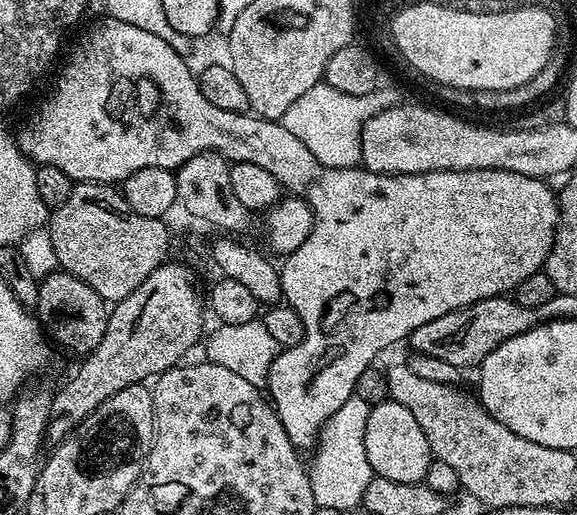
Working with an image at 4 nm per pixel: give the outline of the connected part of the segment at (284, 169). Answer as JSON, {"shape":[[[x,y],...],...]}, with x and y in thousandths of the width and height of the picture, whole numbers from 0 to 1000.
{"shape":[[[192,31],[182,33],[182,43],[173,43],[168,50],[159,50],[132,83],[125,89],[125,99],[118,105],[118,115],[111,120],[111,130],[104,136],[104,146],[97,151],[97,161],[90,167],[90,177],[85,179],[83,190],[76,190],[69,198],[69,208],[55,221],[55,231],[36,249],[35,260],[31,258],[31,282],[47,303],[55,309],[62,322],[92,322],[94,326],[107,326],[107,334],[114,334],[114,342],[125,346],[127,355],[133,353],[179,353],[182,357],[208,357],[215,348],[224,346],[232,334],[239,334],[239,326],[288,326],[289,330],[303,332],[307,322],[315,320],[322,311],[329,311],[340,299],[348,299],[359,291],[367,291],[374,299],[385,301],[395,309],[397,317],[425,315],[426,318],[447,318],[447,326],[461,326],[461,334],[468,334],[475,342],[475,350],[489,363],[501,379],[515,384],[525,384],[534,392],[537,406],[542,412],[542,443],[534,458],[530,458],[529,470],[513,487],[503,491],[490,503],[489,515],[484,518],[485,542],[489,544],[489,563],[492,567],[490,584],[503,594],[510,606],[522,616],[523,629],[529,633],[529,656],[513,674],[503,674],[499,678],[487,678],[478,689],[478,701],[471,705],[466,715],[464,734],[461,744],[463,763],[468,767],[468,779],[478,798],[478,804],[489,816],[489,831],[496,831],[496,839],[503,847],[503,854],[516,870],[529,870],[527,866],[537,866],[537,870],[549,864],[549,849],[555,835],[567,817],[572,816],[581,802],[586,800],[601,777],[617,763],[617,740],[620,730],[627,730],[627,722],[634,722],[638,711],[646,709],[653,699],[652,693],[664,683],[671,672],[679,672],[685,664],[693,664],[712,652],[719,641],[731,637],[731,629],[738,629],[745,621],[759,621],[759,614],[773,614],[773,606],[787,606],[794,598],[802,594],[813,594],[821,590],[828,583],[842,583],[844,579],[865,579],[879,573],[882,567],[893,565],[898,551],[905,551],[905,544],[912,544],[912,536],[925,536],[938,530],[943,520],[943,507],[950,503],[950,493],[957,487],[957,476],[964,464],[964,443],[971,437],[971,396],[965,379],[960,375],[955,361],[948,351],[939,346],[920,346],[919,342],[905,342],[898,334],[889,330],[854,330],[851,326],[827,326],[821,330],[730,330],[726,334],[709,334],[704,338],[657,338],[655,334],[641,334],[629,326],[619,326],[617,322],[601,322],[600,326],[572,326],[570,322],[560,322],[551,311],[544,311],[544,303],[530,280],[523,280],[523,272],[516,272],[516,264],[510,264],[510,256],[503,256],[492,247],[490,235],[473,233],[470,229],[452,229],[435,217],[418,217],[407,221],[406,217],[392,217],[385,210],[378,210],[371,202],[364,202],[364,194],[357,194],[357,186],[350,186],[347,177],[347,161],[341,146],[333,144],[333,136],[324,128],[321,107],[308,103],[302,93],[295,93],[295,85],[288,85],[288,78],[281,78],[274,70],[267,70],[267,62],[253,62],[248,54],[232,54],[232,47],[218,47],[211,39],[196,35]]]}

